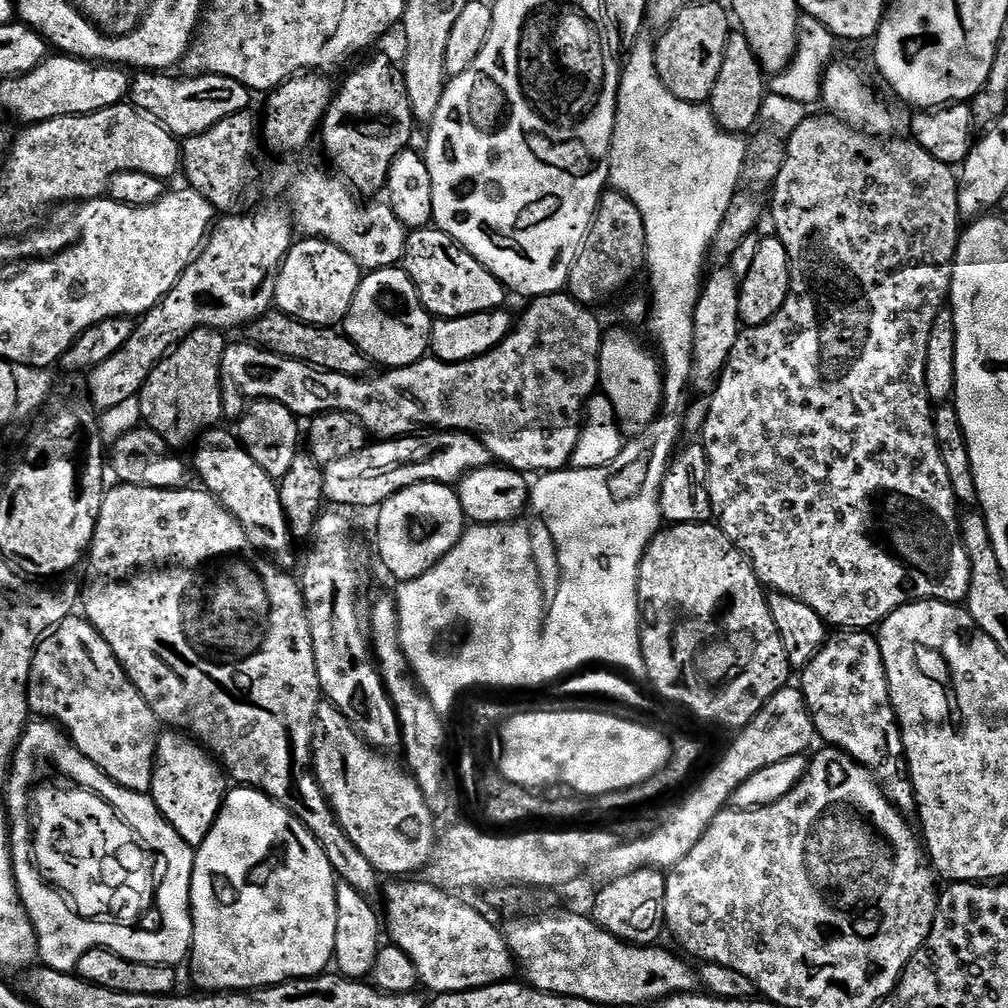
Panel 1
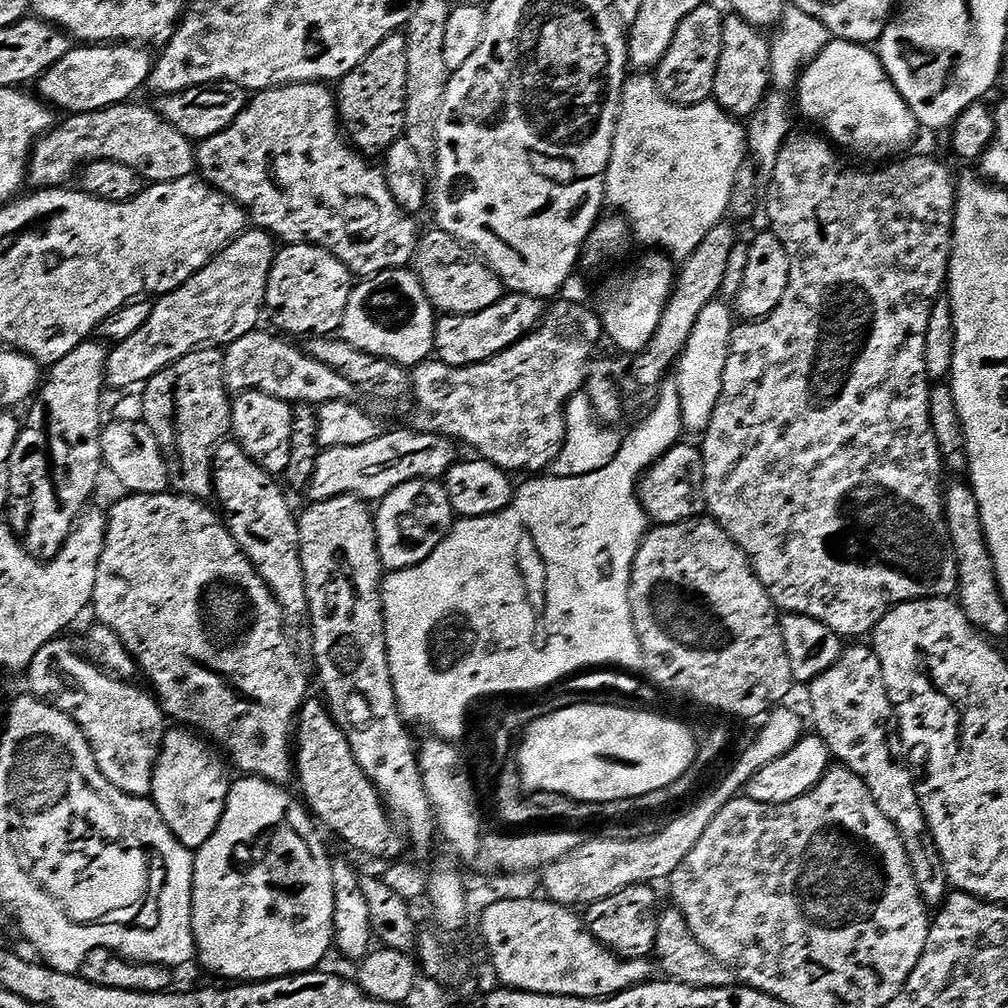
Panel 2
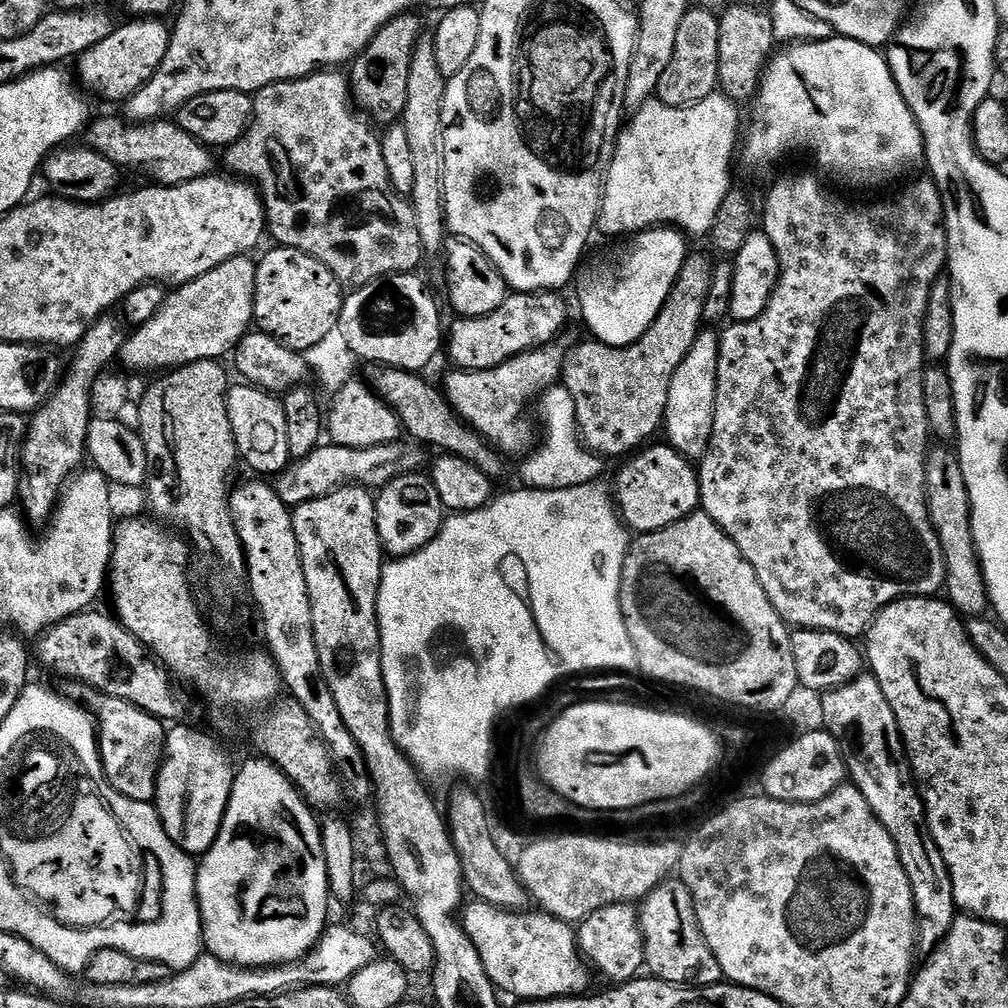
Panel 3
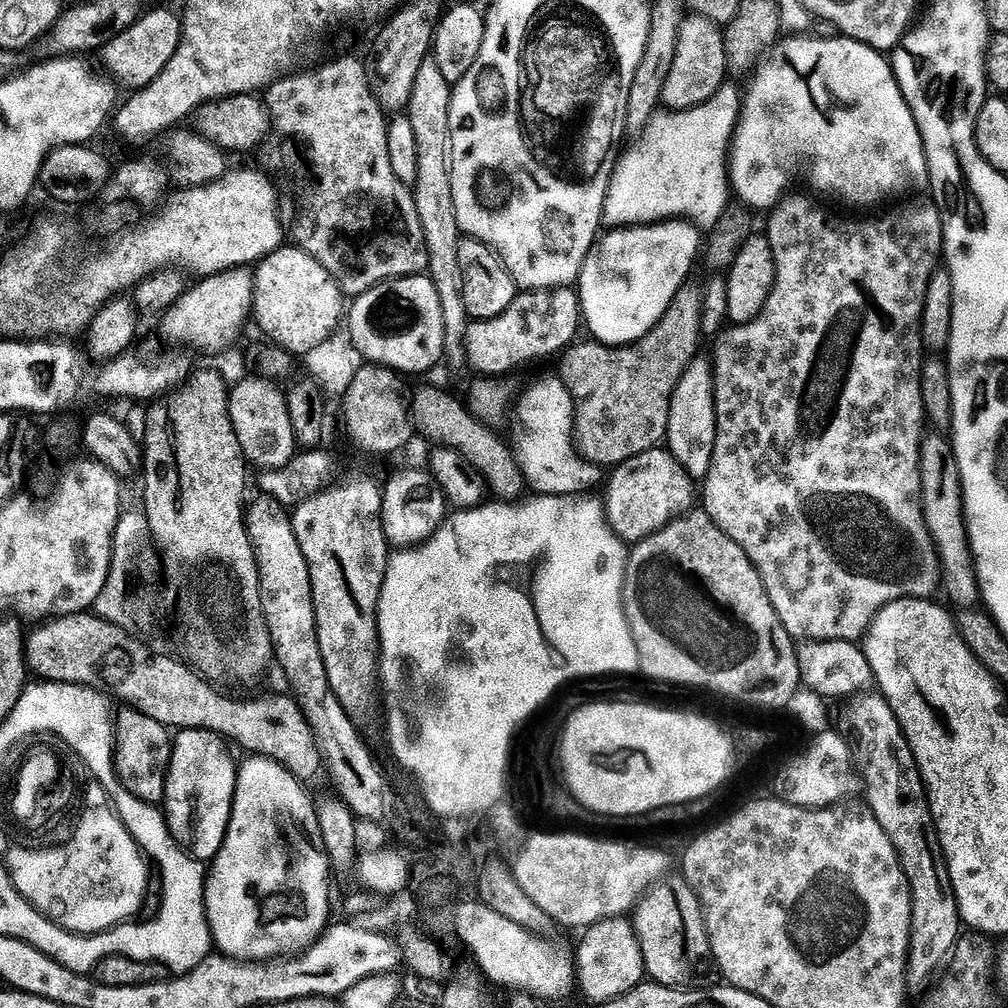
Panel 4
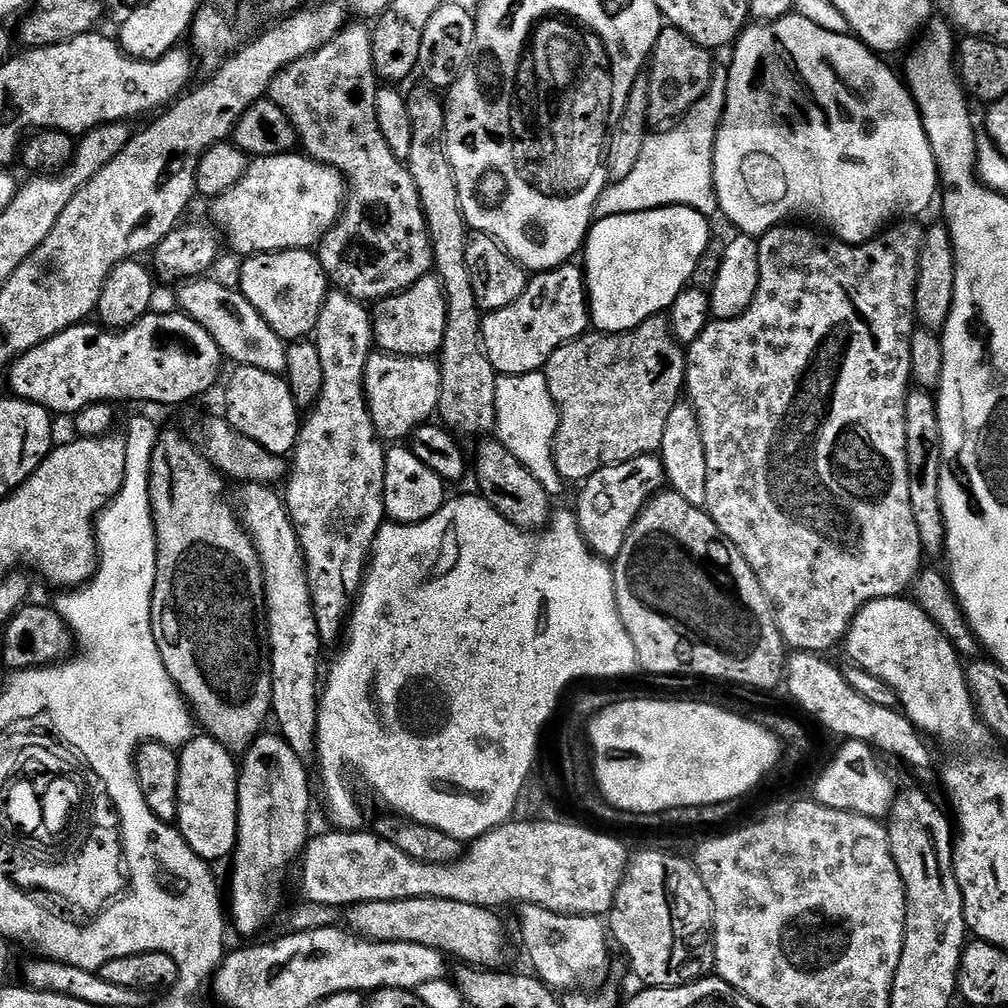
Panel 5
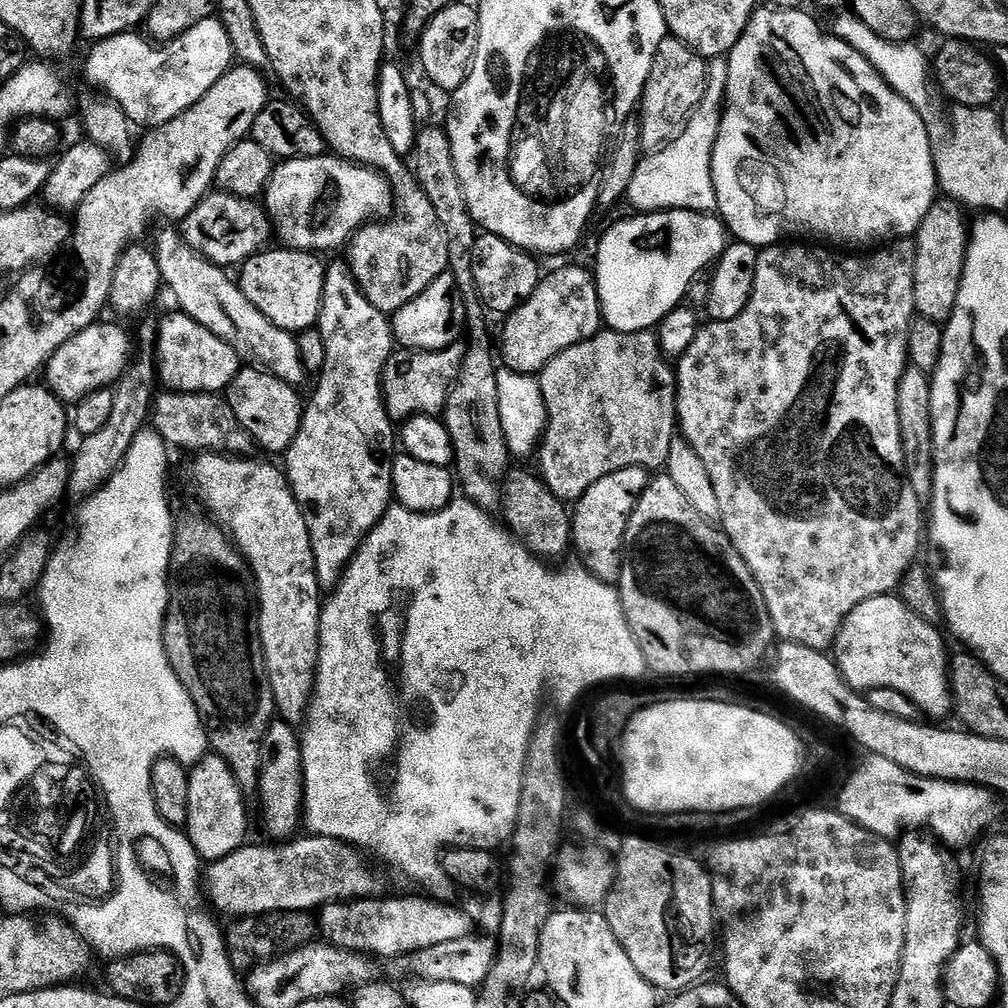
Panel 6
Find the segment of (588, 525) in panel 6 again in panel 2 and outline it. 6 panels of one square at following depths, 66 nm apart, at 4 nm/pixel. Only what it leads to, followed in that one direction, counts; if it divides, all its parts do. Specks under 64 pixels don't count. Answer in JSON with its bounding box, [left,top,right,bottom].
[638,446,704,525]

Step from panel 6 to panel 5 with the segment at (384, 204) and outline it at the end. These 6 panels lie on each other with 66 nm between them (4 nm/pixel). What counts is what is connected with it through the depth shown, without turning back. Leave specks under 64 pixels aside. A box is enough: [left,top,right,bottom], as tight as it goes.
[211,154,346,258]

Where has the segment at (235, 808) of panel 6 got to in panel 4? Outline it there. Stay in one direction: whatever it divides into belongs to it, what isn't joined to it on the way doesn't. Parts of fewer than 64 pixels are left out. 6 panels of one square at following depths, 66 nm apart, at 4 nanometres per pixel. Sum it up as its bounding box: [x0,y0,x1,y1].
[162,728,238,862]

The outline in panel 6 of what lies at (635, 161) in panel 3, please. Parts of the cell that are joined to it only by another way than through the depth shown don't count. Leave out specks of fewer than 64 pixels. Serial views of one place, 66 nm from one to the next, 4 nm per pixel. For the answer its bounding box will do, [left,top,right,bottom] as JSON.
[626,58,728,214]

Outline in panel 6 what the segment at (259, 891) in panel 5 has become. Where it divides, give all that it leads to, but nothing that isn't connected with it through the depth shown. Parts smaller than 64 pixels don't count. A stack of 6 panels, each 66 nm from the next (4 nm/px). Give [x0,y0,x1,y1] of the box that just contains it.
[258,722,304,842]

